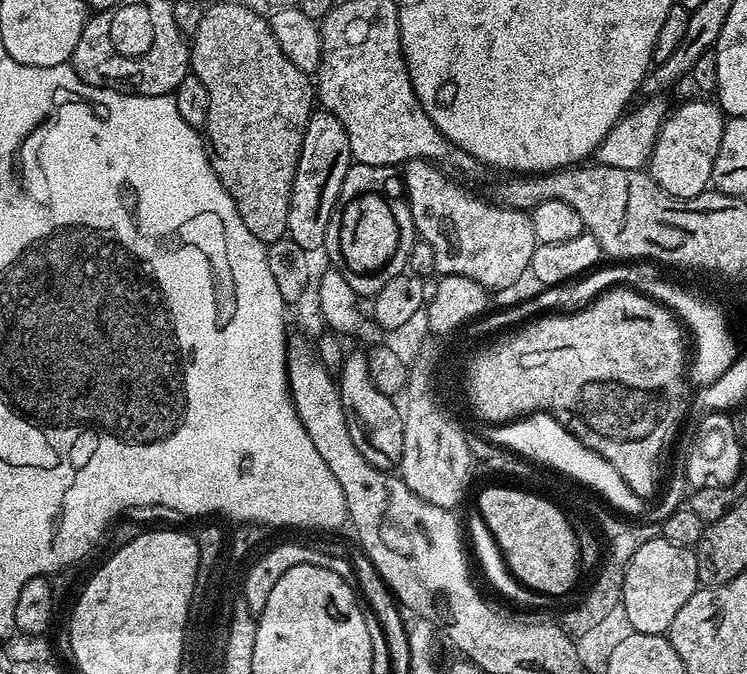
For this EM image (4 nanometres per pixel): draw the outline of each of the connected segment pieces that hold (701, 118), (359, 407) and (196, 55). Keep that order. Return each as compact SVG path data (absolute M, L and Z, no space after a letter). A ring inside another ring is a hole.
M708 98L696 99L700 100L688 100L677 108L675 105L665 116L662 130L654 142L652 157L646 165L653 182L662 190L666 190L666 194L679 200L689 200L709 191L714 158L718 158L718 146L722 142L726 123L719 103Z
M362 351L352 352L344 360L344 365L338 371L340 400L348 413L348 429L350 438L358 450L362 450L362 458L378 470L392 472L399 469L402 458L402 438L404 434L404 418L397 401L393 397L382 394L374 384L370 374L367 355Z
M208 4L204 9L202 22L198 22L196 31L190 40L190 51L192 54L192 63L190 65L191 75L196 76L206 88L206 94L209 95L209 112L206 114L206 147L209 151L208 157L212 163L214 174L226 186L230 198L234 198L234 206L238 206L238 214L242 214L242 222L246 222L250 234L254 238L261 240L265 246L272 246L275 240L285 239L288 236L288 215L290 214L290 202L292 201L292 183L294 174L298 166L298 158L302 150L302 138L306 134L306 126L310 122L314 111L314 84L310 79L309 73L298 70L286 54L282 54L282 46L274 38L272 25L267 19L264 20L252 8L247 8L244 4Z

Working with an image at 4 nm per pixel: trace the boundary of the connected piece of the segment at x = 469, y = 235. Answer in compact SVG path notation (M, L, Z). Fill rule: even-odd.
M409 160L402 168L416 230L419 239L434 250L437 273L474 278L474 282L489 290L518 283L529 271L530 258L538 243L531 215L495 202L487 204L447 175L451 176L431 160Z

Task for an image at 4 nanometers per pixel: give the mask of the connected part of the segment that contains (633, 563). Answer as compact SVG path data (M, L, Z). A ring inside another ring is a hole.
M663 536L643 543L635 551L634 556L630 558L628 568L625 571L622 613L624 612L625 618L628 619L629 625L627 627L631 631L641 632L642 634L665 635L668 627L674 622L678 610L682 610L682 606L686 606L686 598L690 598L696 593L699 584L698 562L693 549L686 546L674 546L674 542L666 542Z

